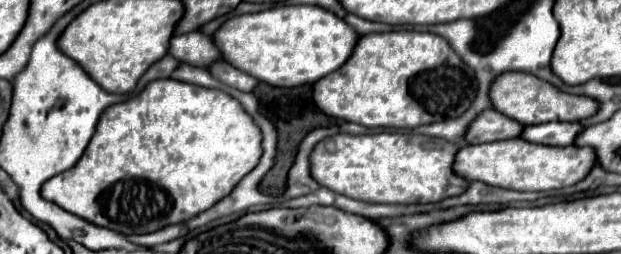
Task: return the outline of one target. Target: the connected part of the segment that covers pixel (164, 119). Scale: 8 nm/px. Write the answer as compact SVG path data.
M156 79L152 83L146 85L146 89L124 101L124 103L118 103L118 105L112 105L108 107L100 121L98 121L98 127L96 127L96 133L94 137L90 139L84 155L80 157L80 161L68 169L66 173L60 173L52 179L48 179L44 185L42 185L42 197L46 201L52 201L56 205L60 205L62 209L66 209L68 213L92 223L92 225L98 225L98 227L106 227L106 229L112 229L116 233L122 233L122 235L144 235L144 233L154 233L158 229L164 229L168 225L176 225L176 223L184 223L192 217L196 217L200 211L206 211L210 209L212 205L216 205L220 199L224 199L238 183L244 175L248 175L260 161L262 157L262 133L260 133L260 127L254 123L254 119L242 109L242 105L226 95L224 91L220 89L206 89L206 87L198 87L198 85L190 85L190 83L182 83L182 81L176 81L176 79Z

